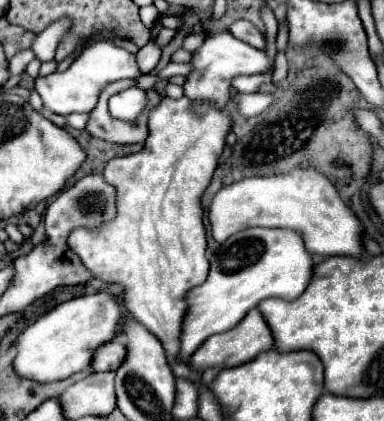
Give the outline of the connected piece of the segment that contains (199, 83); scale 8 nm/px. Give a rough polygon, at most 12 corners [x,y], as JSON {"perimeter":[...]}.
{"perimeter":[[227,30],[205,32],[183,84],[191,100],[223,108],[231,80],[273,68]]}

